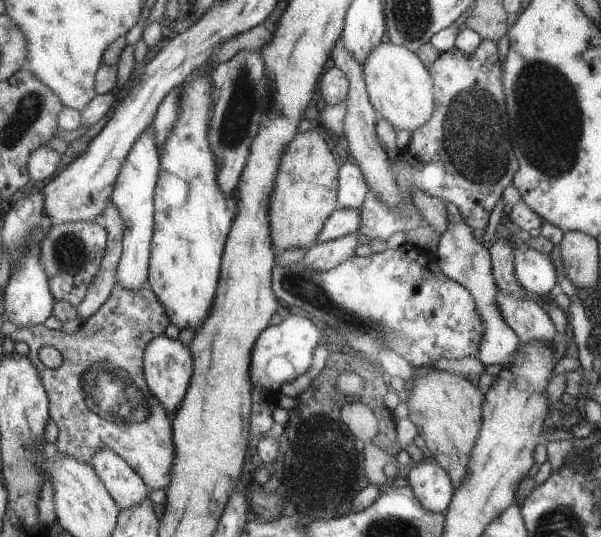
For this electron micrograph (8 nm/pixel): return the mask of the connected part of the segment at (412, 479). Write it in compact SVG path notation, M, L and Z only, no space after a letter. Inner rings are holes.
M438 462L417 463L409 472L408 480L428 510L444 513L449 509L456 488L449 471L444 470Z

